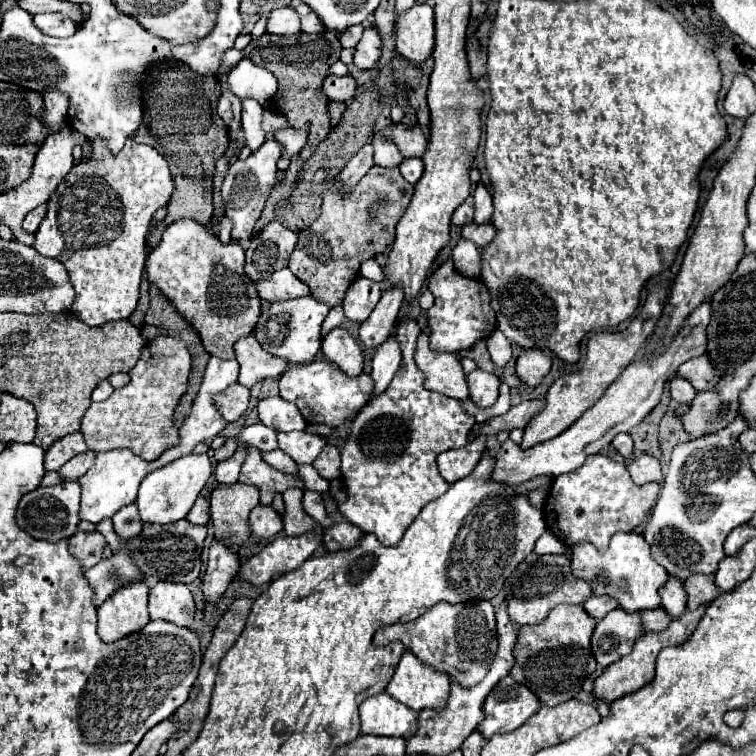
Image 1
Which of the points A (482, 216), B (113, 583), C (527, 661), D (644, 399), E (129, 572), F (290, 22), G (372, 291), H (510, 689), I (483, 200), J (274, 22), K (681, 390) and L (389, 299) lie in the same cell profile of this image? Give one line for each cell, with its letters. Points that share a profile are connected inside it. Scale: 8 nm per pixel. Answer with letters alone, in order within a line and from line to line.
A I
B E
C
D
F J
G
H
K
L

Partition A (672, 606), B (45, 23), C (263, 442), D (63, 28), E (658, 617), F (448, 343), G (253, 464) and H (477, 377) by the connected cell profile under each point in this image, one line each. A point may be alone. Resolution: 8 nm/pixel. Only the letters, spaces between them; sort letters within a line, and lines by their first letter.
A
B D
C
E
F
G
H

